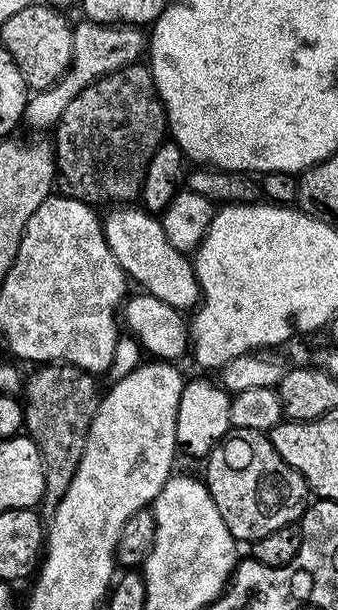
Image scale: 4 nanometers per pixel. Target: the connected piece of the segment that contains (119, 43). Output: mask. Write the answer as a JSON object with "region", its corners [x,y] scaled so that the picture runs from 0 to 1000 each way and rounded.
{"region":[[[240,31],[231,41],[213,43],[216,49],[216,102],[204,116],[145,146],[112,146],[74,170],[71,203],[98,211],[154,213],[180,197],[186,182],[198,182],[198,169],[234,156],[272,133],[370,113],[382,107],[402,107],[432,92],[435,54],[426,46],[402,41],[299,41],[290,34]]]}

